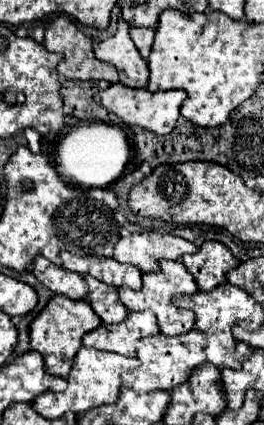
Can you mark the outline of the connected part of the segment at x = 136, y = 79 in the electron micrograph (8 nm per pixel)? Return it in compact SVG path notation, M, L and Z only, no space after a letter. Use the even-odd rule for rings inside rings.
M119 19L119 29L111 39L101 41L95 47L95 57L99 61L115 65L119 71L119 81L127 87L147 87L149 69L147 61L139 55L137 47L129 37L129 25Z

